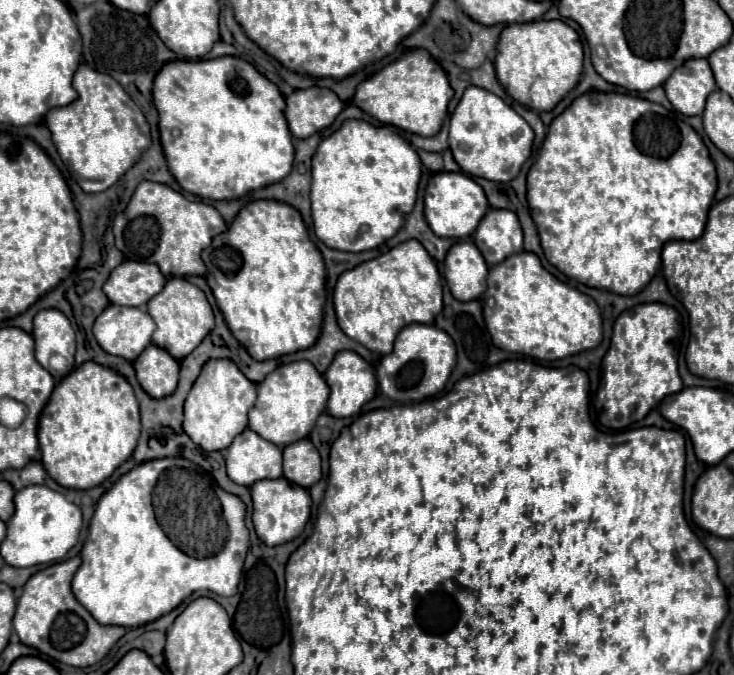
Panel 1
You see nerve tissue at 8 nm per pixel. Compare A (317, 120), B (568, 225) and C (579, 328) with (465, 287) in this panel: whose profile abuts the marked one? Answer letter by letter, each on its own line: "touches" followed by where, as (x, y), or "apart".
A: apart
B: apart
C: touches (486, 283)

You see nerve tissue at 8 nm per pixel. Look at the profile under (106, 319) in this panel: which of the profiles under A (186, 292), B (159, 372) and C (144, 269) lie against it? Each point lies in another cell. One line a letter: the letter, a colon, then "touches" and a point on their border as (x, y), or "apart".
A: touches (151, 317)
B: touches (140, 353)
C: touches (127, 305)

